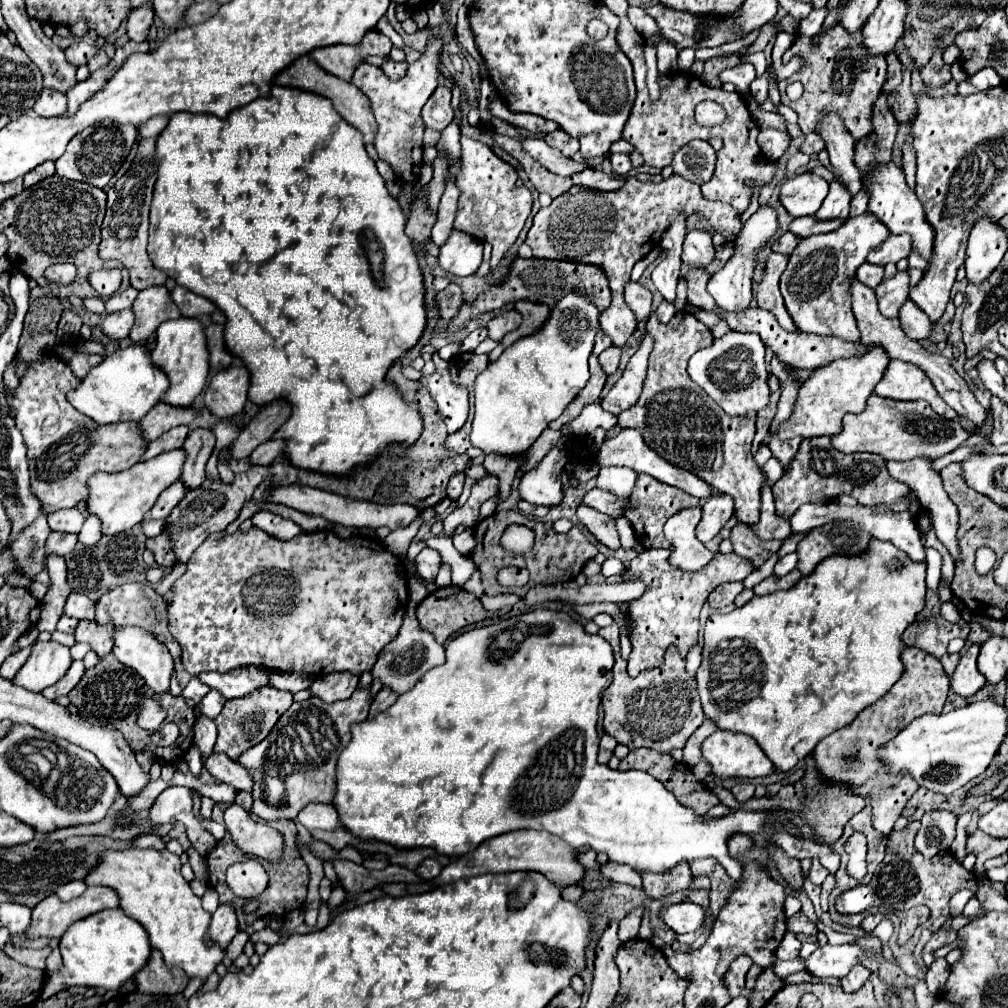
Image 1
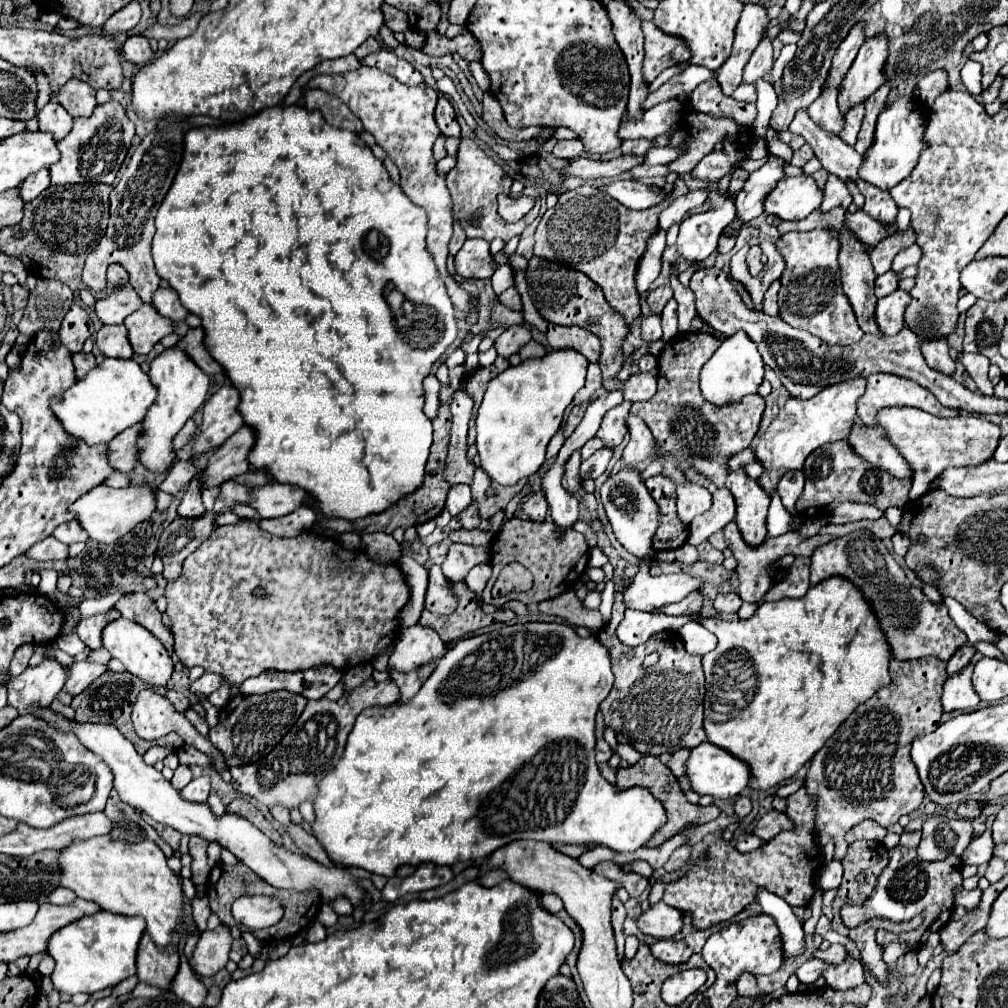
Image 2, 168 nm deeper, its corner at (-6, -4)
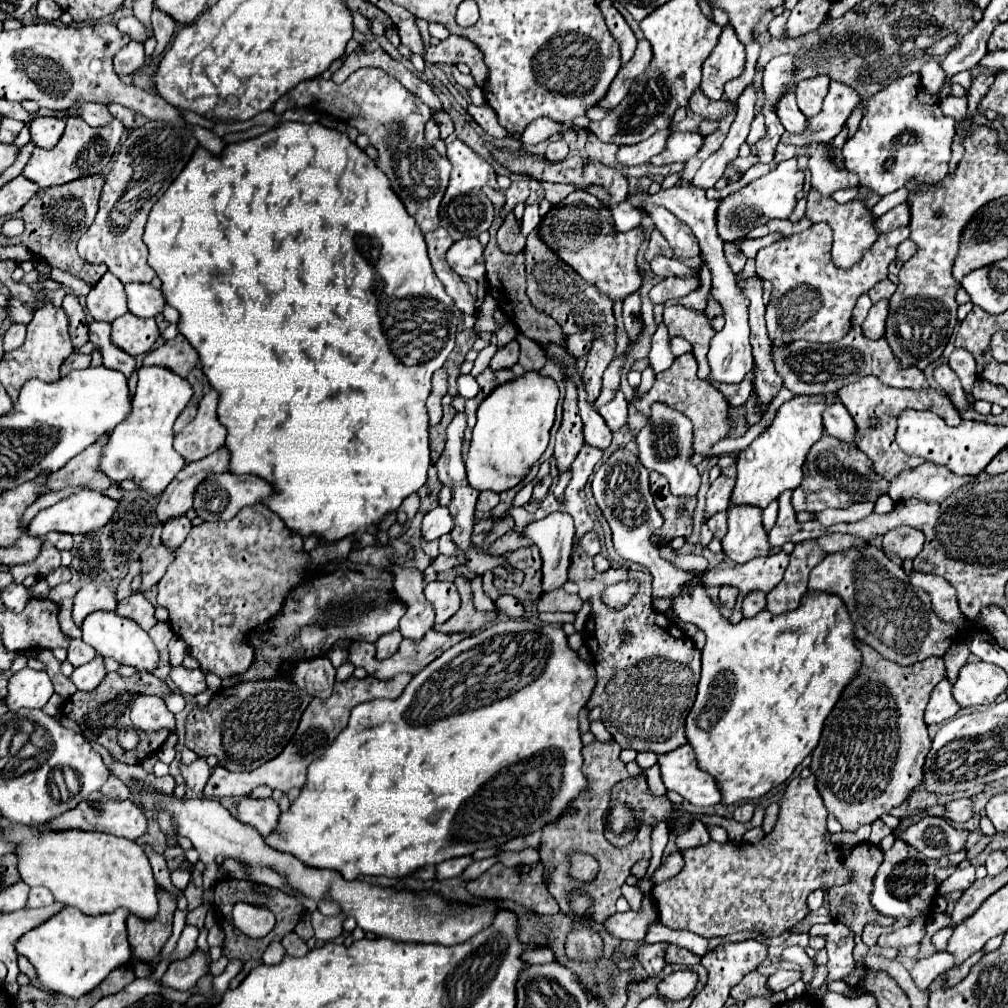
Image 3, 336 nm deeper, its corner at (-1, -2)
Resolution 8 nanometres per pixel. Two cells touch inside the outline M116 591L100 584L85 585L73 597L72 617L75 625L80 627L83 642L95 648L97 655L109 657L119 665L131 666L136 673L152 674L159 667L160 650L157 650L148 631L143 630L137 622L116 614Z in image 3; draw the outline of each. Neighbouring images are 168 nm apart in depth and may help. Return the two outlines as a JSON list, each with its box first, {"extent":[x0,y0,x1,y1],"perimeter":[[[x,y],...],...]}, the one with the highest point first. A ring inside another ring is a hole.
[{"extent":[72,584,116,627],"perimeter":[[[100,584],[85,585],[73,597],[72,617],[81,627],[85,618],[98,611],[116,611],[116,591]]]},{"extent":[80,611,160,674],"perimeter":[[[98,611],[85,618],[80,627],[83,642],[95,648],[97,655],[109,657],[119,665],[131,666],[136,673],[152,674],[159,667],[160,650],[157,650],[148,631],[143,630],[137,622],[130,618],[118,616],[116,611]]]}]

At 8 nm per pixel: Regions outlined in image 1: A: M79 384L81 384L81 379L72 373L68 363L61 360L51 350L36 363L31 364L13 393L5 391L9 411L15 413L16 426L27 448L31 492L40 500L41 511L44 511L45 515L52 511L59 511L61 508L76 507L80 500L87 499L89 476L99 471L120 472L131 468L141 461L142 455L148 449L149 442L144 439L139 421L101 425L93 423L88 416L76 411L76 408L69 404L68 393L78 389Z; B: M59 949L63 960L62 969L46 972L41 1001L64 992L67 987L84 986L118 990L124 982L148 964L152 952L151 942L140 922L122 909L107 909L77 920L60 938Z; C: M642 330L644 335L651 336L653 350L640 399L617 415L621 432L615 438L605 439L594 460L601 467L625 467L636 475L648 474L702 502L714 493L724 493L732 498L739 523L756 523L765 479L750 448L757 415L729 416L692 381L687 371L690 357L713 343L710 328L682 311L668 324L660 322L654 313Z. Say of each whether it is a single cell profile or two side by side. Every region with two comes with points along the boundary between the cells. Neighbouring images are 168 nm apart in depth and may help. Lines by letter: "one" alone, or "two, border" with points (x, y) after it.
A: one
B: one
C: two, border (622, 429), (637, 429), (652, 449), (670, 463), (703, 479), (714, 492)

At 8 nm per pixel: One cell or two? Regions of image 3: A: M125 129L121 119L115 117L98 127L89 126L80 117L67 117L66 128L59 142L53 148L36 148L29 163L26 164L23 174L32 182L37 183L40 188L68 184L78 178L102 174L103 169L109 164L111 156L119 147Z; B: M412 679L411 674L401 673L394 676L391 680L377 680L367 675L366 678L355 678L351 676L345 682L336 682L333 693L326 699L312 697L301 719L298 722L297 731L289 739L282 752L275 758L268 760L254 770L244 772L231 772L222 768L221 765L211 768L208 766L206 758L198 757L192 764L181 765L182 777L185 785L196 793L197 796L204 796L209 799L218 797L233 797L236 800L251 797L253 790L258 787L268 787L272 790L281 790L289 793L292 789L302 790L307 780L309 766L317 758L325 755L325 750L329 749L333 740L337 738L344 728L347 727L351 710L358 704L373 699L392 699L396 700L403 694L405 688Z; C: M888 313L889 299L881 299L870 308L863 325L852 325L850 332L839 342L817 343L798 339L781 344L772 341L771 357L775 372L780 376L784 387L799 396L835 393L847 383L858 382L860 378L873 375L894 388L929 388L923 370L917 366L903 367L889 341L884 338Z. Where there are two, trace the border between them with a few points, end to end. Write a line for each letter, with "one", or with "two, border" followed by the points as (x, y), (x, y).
A: one
B: two, border (212, 769), (201, 792), (202, 795)
C: two, border (861, 326), (862, 332), (867, 337), (873, 339), (883, 337)

